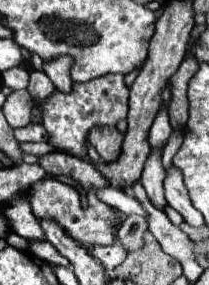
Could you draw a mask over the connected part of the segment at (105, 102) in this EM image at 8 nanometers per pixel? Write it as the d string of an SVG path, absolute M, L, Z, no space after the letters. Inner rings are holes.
M107 74L85 84L73 84L71 94L55 92L45 104L41 104L43 126L49 132L49 142L59 150L65 150L77 158L87 156L87 132L93 126L115 126L121 118L127 118L129 88L123 84L123 74Z

